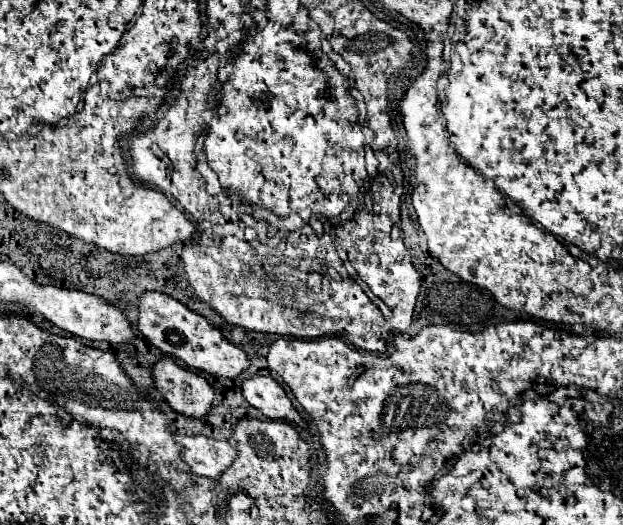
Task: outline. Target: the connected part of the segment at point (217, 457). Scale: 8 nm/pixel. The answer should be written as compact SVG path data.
M175 435L175 441L185 447L183 459L191 467L191 471L209 479L219 479L219 475L227 471L239 455L239 451L229 445L229 441L217 441L211 437Z

